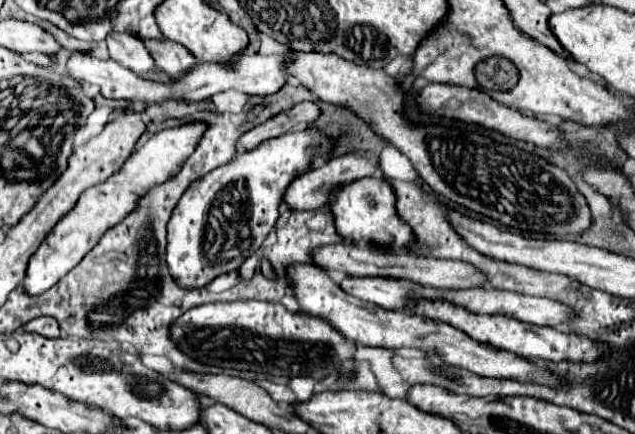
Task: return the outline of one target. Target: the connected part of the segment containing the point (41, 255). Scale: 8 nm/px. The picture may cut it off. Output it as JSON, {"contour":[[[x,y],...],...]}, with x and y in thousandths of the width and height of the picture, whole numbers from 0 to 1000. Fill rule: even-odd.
{"contour":[[[302,276],[239,309],[233,323],[214,336],[208,359],[183,401],[176,401],[161,424],[132,438],[120,475],[85,521],[85,530],[69,548],[63,571],[50,585],[38,641],[38,664],[47,677],[66,677],[82,664],[98,636],[104,636],[154,562],[157,544],[164,544],[173,525],[189,516],[205,488],[214,484],[217,461],[230,452],[233,438],[274,410],[287,392],[287,382],[318,323],[324,295],[328,286],[321,276]]]}

